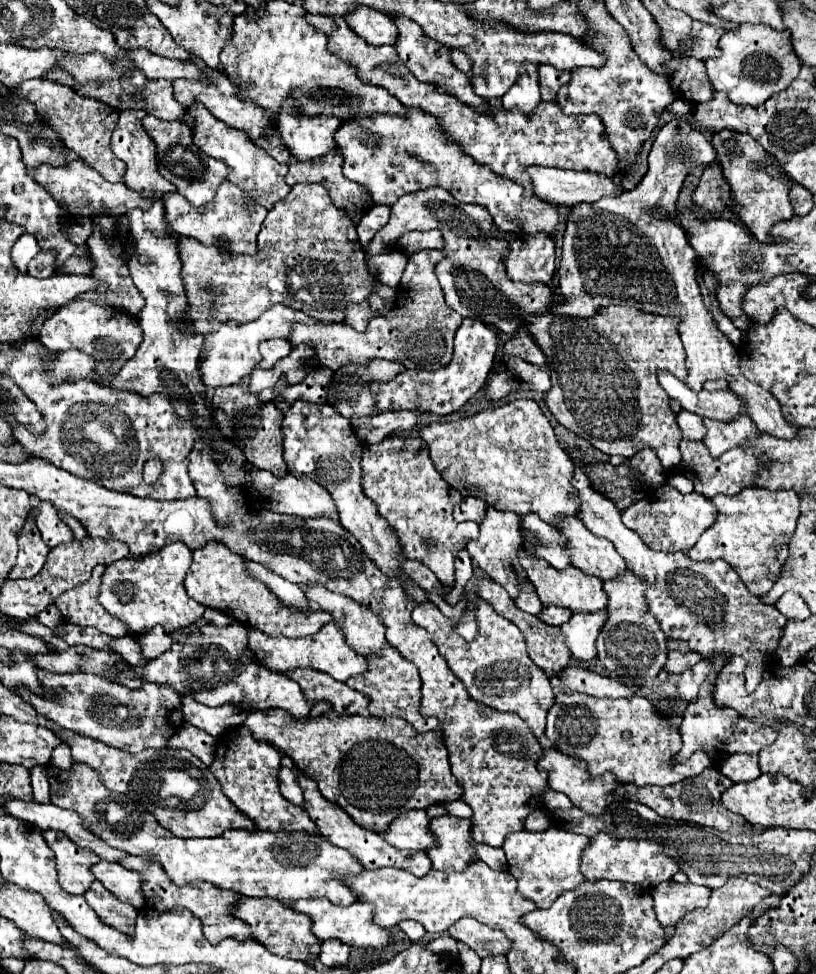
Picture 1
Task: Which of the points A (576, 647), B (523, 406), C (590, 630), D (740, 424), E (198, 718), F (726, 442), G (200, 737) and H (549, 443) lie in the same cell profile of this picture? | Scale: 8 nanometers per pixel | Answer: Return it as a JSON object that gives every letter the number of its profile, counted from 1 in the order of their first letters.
{"A":1,"B":2,"C":1,"D":3,"E":4,"F":3,"G":5,"H":2}

